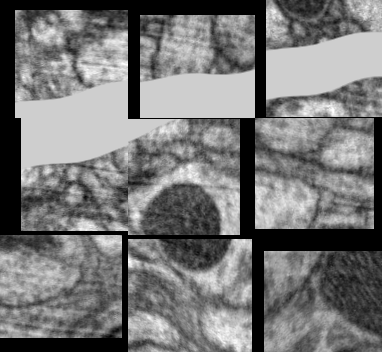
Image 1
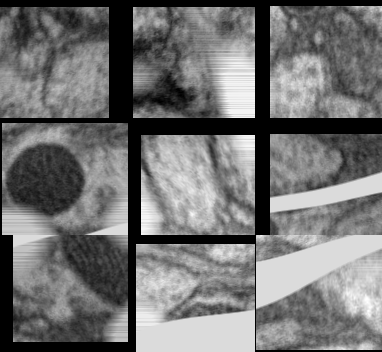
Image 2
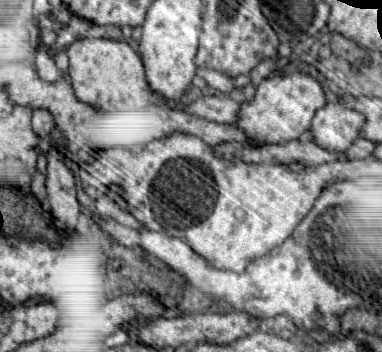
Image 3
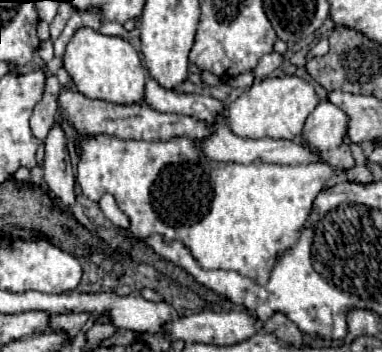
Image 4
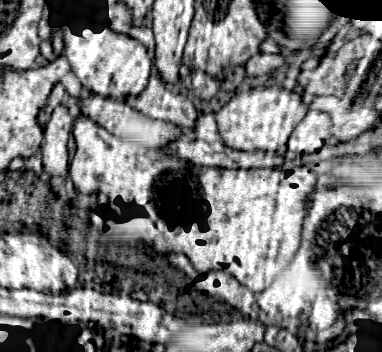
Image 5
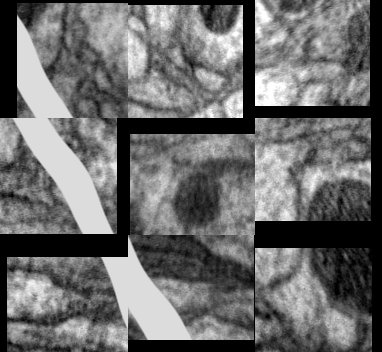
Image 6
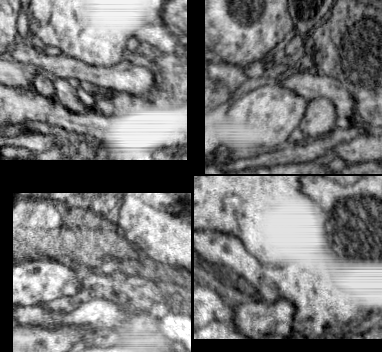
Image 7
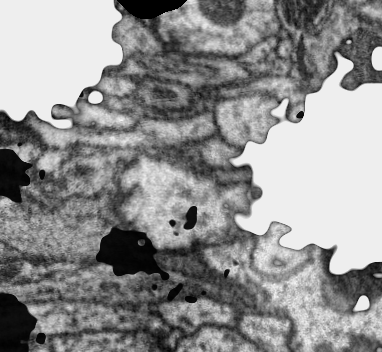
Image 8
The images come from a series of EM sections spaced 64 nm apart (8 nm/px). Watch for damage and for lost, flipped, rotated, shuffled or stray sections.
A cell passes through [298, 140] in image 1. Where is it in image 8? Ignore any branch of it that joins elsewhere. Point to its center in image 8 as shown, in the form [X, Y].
[255, 123]

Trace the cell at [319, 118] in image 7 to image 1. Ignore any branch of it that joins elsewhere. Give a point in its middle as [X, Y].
[345, 151]

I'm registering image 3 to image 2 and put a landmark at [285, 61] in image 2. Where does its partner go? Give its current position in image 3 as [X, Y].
[277, 84]

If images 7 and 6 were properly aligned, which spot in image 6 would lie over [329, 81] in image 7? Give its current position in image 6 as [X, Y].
[323, 65]

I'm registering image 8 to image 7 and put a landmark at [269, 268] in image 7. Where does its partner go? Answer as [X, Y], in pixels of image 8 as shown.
[265, 283]

